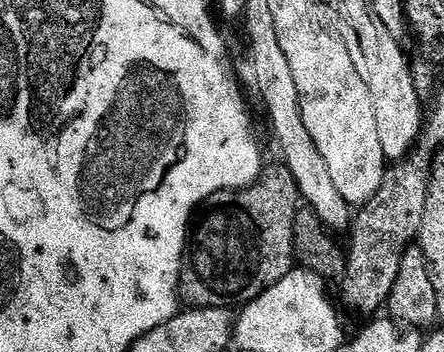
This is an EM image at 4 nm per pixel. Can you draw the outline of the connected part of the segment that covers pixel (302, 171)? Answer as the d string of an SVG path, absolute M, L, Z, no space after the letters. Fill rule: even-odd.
M284 53L281 55L254 55L254 59L250 59L250 75L254 75L254 83L258 83L258 92L256 93L257 98L262 98L262 103L266 106L266 115L270 118L270 127L274 130L274 139L278 142L278 147L282 150L282 159L286 162L286 167L290 170L290 175L294 178L294 183L298 186L297 194L300 196L302 194L302 199L307 208L313 211L317 215L318 219L321 221L323 227L327 229L333 229L333 227L343 227L343 229L349 228L352 223L352 207L351 204L344 201L344 197L340 197L340 189L336 189L336 185L332 185L332 177L328 174L328 165L324 165L324 159L320 157L320 153L316 149L316 145L312 141L312 137L308 137L308 131L304 129L304 123L302 121L302 110L300 109L298 94L296 93L296 87L292 81L292 71L288 69L288 59L284 57Z

